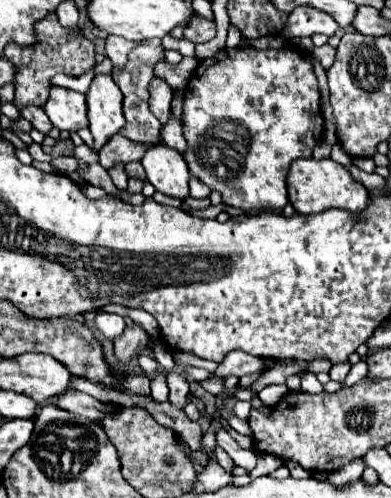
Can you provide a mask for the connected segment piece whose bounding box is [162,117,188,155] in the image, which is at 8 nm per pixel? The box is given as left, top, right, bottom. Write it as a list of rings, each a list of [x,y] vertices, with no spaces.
[[[172,117],[172,119],[166,123],[166,127],[162,129],[162,139],[164,139],[166,145],[176,147],[176,151],[180,151],[182,155],[188,151],[188,143],[186,143],[186,139],[184,139],[184,135],[182,135],[182,123],[176,121],[174,117]]]

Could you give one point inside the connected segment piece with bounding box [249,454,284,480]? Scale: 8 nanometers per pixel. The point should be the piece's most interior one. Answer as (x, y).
(266, 463)

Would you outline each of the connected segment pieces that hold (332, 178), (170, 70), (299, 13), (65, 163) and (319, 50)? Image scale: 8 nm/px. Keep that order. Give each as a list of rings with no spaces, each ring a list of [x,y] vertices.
[[[296,159],[288,171],[288,197],[300,215],[316,215],[326,209],[344,209],[352,215],[360,215],[370,201],[368,189],[354,181],[348,169],[332,159]]]
[[[183,57],[182,61],[176,66],[166,65],[164,61],[158,61],[156,69],[154,69],[154,75],[164,77],[174,92],[183,91],[186,89],[197,66],[197,60],[192,57]]]
[[[298,7],[288,15],[286,25],[280,31],[280,35],[286,39],[288,37],[312,37],[314,33],[332,37],[336,35],[336,31],[338,31],[338,25],[328,13],[312,9],[312,7]]]
[[[65,156],[57,157],[52,160],[52,164],[60,173],[70,175],[71,173],[76,171],[78,167],[78,160],[65,160]]]
[[[324,45],[324,47],[314,47],[312,57],[314,57],[316,61],[320,61],[320,65],[322,65],[324,69],[328,69],[328,67],[334,63],[334,53],[336,53],[336,49],[332,49],[330,45]]]

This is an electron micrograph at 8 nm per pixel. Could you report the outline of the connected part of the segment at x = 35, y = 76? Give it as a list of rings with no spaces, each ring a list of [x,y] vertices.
[[[48,13],[48,17],[40,19],[36,25],[36,45],[12,45],[8,43],[4,47],[4,57],[8,61],[14,63],[16,67],[16,97],[14,97],[14,105],[22,107],[22,105],[44,105],[44,101],[48,101],[48,89],[50,79],[58,73],[66,73],[66,75],[82,75],[86,71],[90,71],[96,61],[94,61],[94,43],[90,39],[86,39],[82,35],[80,29],[66,29],[60,25],[58,15],[56,13]]]

